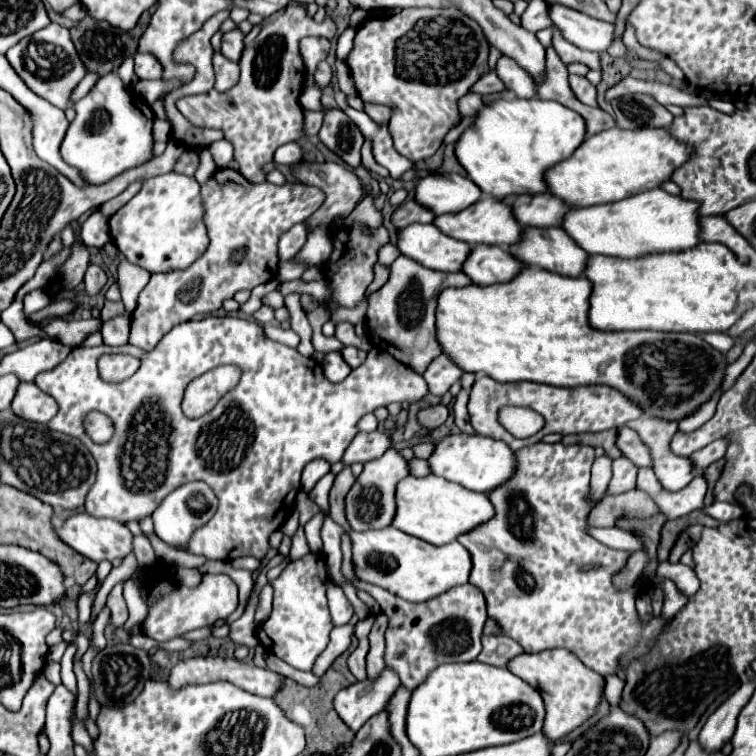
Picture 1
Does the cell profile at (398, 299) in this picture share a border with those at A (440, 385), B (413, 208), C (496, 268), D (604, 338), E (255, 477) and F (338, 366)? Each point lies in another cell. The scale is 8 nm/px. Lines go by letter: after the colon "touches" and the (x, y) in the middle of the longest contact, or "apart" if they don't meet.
A: touches (430, 363)
B: apart
C: touches (467, 276)
D: touches (435, 311)
E: touches (397, 360)
F: apart

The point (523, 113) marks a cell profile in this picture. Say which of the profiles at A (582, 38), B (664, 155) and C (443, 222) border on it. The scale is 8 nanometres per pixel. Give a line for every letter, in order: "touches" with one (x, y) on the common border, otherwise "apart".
A: apart
B: touches (560, 161)
C: touches (495, 197)

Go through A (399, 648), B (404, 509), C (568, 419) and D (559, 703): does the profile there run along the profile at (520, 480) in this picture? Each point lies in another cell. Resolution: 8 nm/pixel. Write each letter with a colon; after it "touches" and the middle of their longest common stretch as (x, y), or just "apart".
A: touches (483, 595)
B: touches (484, 521)
C: touches (528, 445)
D: touches (571, 653)

